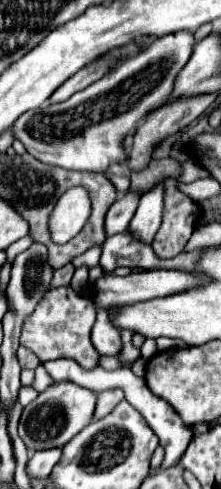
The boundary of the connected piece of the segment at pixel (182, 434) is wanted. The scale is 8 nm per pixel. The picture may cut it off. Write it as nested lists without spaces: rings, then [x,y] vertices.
[[[73,359],[47,361],[47,363],[43,363],[43,367],[47,369],[47,373],[49,373],[57,383],[59,383],[59,381],[71,381],[71,383],[77,383],[77,385],[87,387],[87,389],[91,389],[91,391],[97,391],[97,393],[103,391],[103,389],[121,387],[121,389],[125,391],[125,399],[127,399],[135,409],[141,411],[141,415],[145,417],[147,425],[153,429],[153,433],[159,437],[161,447],[165,449],[163,467],[159,467],[159,469],[155,469],[155,471],[161,471],[161,469],[167,469],[167,467],[175,465],[175,463],[181,459],[181,455],[185,453],[185,449],[187,449],[187,445],[189,445],[189,441],[191,441],[191,437],[193,437],[191,427],[187,427],[187,425],[183,423],[183,419],[179,419],[179,415],[173,411],[173,407],[171,407],[167,401],[163,401],[163,399],[159,399],[157,395],[153,395],[153,393],[147,389],[145,379],[139,379],[129,367],[123,367],[123,369],[117,369],[117,371],[105,371],[103,367],[95,367],[93,371],[87,371],[87,369],[79,367]]]

